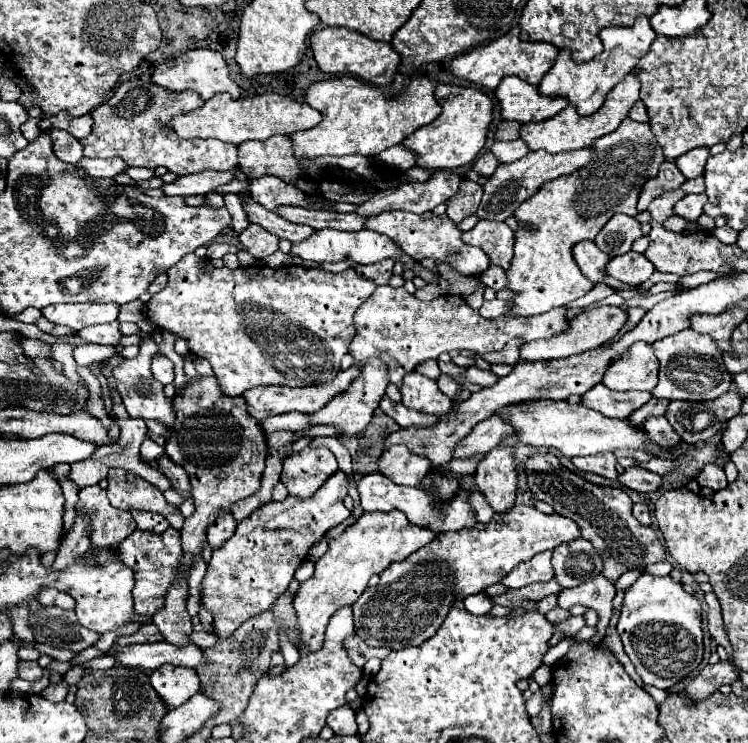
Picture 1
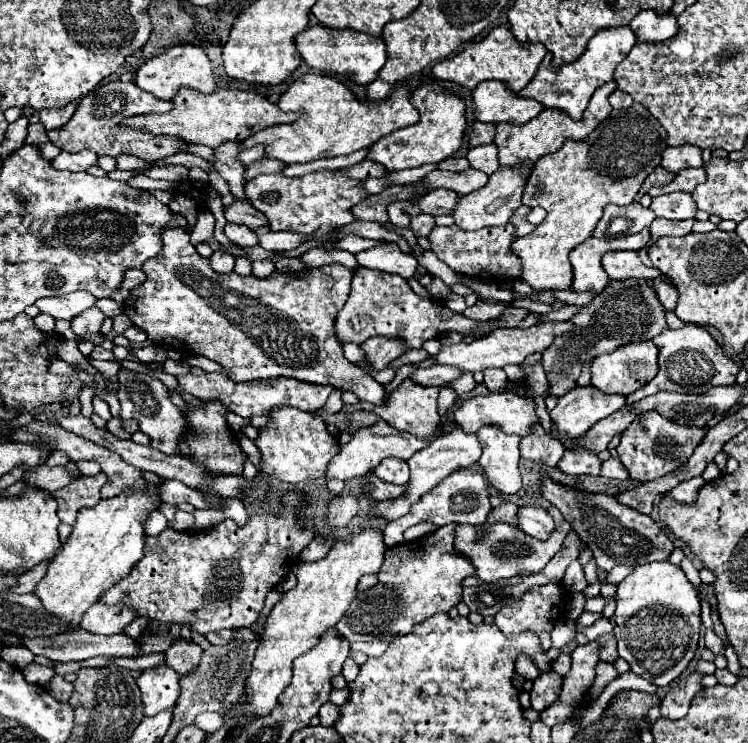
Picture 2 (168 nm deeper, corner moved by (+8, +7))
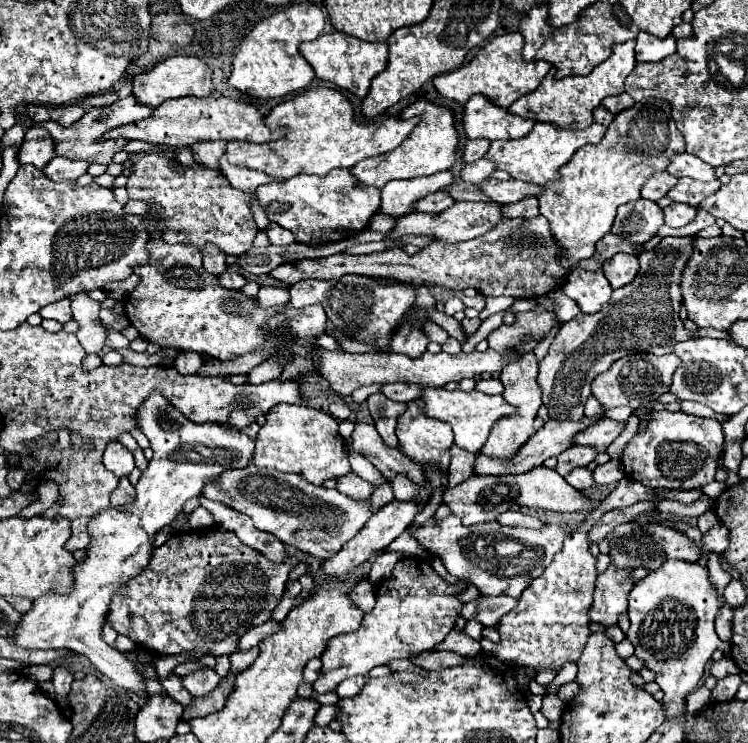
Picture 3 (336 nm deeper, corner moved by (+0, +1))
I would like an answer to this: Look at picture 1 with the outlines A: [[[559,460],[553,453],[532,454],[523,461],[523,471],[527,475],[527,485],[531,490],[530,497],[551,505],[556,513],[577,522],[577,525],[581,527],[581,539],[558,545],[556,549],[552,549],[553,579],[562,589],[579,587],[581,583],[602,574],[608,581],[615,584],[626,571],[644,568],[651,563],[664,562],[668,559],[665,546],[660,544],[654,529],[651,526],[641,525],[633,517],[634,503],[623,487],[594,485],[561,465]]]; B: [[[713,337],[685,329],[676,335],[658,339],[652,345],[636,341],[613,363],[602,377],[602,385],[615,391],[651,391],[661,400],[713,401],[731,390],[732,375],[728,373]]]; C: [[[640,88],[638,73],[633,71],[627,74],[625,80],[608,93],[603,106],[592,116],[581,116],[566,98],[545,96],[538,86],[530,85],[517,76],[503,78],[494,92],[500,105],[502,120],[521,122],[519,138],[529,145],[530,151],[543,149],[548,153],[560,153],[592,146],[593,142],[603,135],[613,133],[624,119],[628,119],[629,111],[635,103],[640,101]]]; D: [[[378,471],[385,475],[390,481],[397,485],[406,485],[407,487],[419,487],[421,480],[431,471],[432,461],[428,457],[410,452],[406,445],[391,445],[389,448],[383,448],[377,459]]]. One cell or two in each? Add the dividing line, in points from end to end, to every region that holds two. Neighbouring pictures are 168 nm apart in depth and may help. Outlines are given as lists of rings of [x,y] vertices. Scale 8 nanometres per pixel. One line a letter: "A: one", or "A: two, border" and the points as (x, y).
A: two, border (582, 538), (587, 539), (599, 553), (603, 563), (602, 573)
B: two, border (652, 345), (659, 363), (657, 382), (652, 391)
C: two, border (569, 104), (553, 116), (541, 120), (530, 120), (522, 124)
D: one

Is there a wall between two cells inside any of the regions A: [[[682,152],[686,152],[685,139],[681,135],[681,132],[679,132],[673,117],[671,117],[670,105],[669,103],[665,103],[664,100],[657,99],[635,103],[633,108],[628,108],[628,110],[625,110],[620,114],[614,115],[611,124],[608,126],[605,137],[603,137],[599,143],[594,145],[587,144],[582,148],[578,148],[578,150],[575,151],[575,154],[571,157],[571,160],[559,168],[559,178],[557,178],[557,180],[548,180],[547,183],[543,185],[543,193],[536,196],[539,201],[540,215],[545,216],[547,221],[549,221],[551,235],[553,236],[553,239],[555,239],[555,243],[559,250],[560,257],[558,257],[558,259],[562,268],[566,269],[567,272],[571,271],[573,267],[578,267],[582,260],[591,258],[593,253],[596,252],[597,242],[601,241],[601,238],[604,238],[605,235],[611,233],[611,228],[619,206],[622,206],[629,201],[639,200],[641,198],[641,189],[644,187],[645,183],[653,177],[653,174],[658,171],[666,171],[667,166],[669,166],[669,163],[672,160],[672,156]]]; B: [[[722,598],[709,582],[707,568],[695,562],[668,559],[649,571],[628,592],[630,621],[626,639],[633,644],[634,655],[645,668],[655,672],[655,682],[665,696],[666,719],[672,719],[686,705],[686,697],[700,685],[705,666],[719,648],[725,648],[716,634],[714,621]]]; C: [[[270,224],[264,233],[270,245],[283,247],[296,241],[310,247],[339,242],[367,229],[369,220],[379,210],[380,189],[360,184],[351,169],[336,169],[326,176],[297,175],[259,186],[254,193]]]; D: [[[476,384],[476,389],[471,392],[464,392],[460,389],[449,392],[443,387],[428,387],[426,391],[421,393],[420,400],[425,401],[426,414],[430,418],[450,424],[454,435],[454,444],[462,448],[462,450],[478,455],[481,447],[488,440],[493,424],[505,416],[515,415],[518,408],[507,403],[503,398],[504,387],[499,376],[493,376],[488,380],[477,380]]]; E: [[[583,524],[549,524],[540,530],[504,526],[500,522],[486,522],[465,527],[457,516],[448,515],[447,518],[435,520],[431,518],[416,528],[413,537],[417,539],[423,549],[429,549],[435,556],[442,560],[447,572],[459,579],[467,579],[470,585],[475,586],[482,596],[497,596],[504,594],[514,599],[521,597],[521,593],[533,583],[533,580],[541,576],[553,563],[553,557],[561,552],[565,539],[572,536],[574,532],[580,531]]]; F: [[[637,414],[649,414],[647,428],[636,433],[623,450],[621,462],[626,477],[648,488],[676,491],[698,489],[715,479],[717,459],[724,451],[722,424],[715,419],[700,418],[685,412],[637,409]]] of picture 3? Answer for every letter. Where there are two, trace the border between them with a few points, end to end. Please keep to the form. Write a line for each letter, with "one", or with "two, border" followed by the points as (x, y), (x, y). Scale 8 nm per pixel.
A: one
B: one
C: two, border (270, 223), (278, 223), (287, 229), (294, 240)
D: two, border (475, 389), (483, 393), (502, 395)
E: one
F: one

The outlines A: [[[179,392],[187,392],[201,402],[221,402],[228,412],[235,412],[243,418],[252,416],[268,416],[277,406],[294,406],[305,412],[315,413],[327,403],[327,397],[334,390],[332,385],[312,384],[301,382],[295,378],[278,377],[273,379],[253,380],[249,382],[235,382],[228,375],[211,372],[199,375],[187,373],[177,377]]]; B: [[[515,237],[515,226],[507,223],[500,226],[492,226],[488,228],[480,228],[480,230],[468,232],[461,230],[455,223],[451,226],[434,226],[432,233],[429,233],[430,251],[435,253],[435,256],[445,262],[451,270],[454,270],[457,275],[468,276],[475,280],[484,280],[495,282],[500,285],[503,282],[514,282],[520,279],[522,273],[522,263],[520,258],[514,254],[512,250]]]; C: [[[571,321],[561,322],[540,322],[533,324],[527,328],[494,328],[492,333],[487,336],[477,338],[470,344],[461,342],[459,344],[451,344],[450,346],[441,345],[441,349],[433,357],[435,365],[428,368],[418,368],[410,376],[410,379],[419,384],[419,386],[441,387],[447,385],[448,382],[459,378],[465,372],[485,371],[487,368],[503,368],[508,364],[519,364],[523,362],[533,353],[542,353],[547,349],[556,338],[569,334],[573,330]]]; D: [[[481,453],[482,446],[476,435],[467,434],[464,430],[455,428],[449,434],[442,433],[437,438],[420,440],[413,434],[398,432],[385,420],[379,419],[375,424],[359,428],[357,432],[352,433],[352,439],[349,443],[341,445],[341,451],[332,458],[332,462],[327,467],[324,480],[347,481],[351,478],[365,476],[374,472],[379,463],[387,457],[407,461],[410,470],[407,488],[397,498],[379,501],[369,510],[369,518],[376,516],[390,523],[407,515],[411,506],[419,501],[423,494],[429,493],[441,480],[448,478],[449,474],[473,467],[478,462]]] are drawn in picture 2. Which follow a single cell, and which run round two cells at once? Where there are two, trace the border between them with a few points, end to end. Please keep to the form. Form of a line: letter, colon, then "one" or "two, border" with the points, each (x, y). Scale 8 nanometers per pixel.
A: one
B: one
C: two, border (435, 364), (453, 365), (458, 367), (463, 373)
D: two, border (432, 439), (427, 445), (405, 460)

